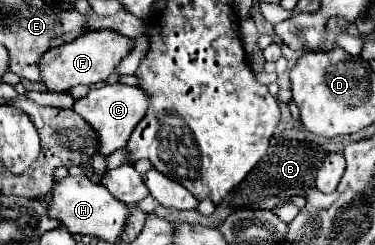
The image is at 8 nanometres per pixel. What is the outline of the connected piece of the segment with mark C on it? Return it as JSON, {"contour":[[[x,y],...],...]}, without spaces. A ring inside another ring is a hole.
{"contour":[[[122,84],[90,88],[88,96],[76,100],[72,106],[72,110],[80,114],[88,122],[88,126],[92,126],[92,130],[96,130],[100,156],[108,156],[118,148],[126,146],[126,140],[130,138],[140,118],[146,114],[146,108],[148,108],[148,94],[136,86],[122,86]]]}

